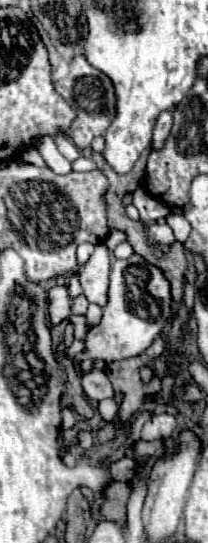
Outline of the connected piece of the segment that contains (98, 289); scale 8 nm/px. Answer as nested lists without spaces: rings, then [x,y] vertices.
[[[101,243],[79,271],[83,295],[89,299],[89,303],[95,303],[99,307],[105,307],[105,303],[107,303],[109,263],[111,263],[109,249]]]

